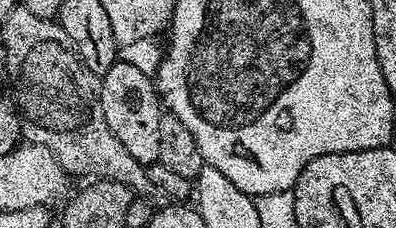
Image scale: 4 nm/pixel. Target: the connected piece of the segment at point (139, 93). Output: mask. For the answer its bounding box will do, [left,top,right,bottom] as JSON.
[100,61,165,165]

